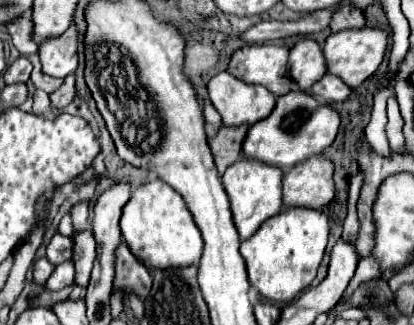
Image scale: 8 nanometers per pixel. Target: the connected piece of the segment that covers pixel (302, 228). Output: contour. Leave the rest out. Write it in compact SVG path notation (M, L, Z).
M285 208L259 226L251 240L241 242L249 284L271 302L287 304L297 298L317 276L317 268L325 256L329 240L329 216L311 208Z

